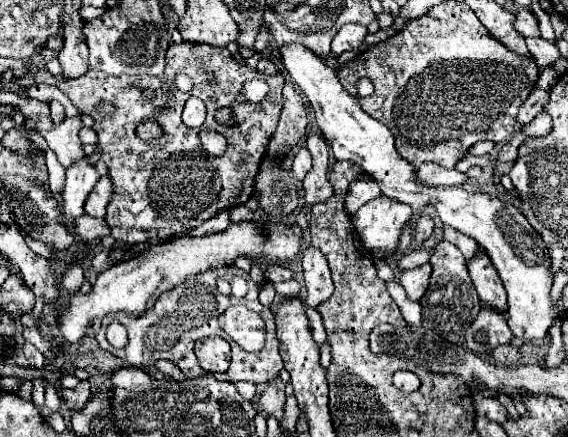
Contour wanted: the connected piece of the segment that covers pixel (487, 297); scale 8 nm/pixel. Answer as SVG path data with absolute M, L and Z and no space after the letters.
M480 252L476 258L472 258L472 262L468 262L468 272L470 272L474 288L480 296L482 308L492 308L492 310L504 314L508 310L506 290L496 274L496 268L492 266L492 262L488 262L488 256L484 252Z

